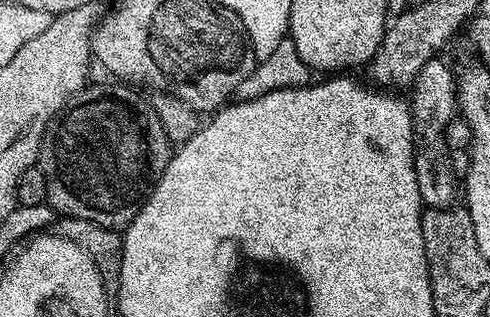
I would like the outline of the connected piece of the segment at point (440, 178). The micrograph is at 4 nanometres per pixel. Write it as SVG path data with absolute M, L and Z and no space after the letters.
M436 56L421 68L415 77L414 86L409 90L411 108L411 128L415 132L415 171L417 172L417 188L423 197L424 207L446 210L454 207L455 185L457 179L453 172L453 160L447 155L447 145L443 139L449 120L456 117L457 99L455 97L456 75Z

